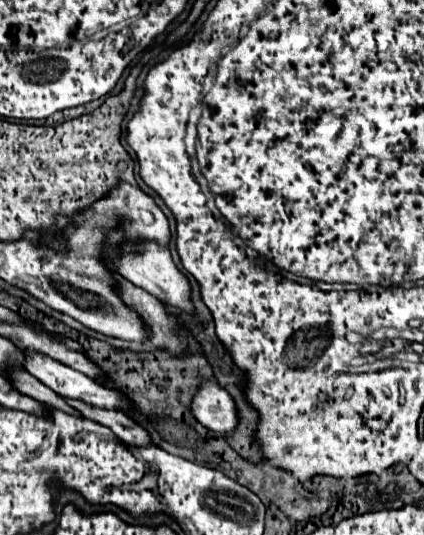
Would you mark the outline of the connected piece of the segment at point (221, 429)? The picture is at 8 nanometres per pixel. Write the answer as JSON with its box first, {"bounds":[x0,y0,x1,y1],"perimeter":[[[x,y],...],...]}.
{"bounds":[193,383,239,433],"perimeter":[[[201,383],[193,399],[193,415],[215,433],[231,433],[239,423],[233,397],[217,383]]]}

